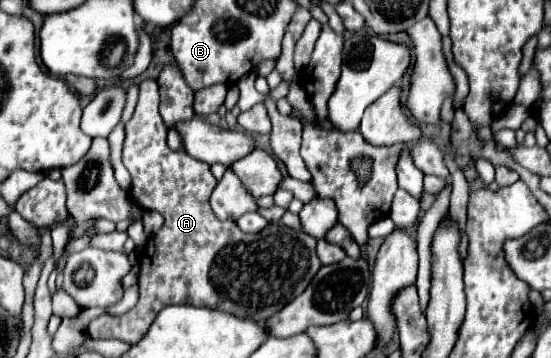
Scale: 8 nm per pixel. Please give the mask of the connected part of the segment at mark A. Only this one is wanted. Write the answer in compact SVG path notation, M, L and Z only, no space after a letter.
M151 78L139 84L135 114L125 124L123 164L133 180L131 200L143 210L159 212L165 224L149 238L143 258L139 258L141 296L137 306L123 316L101 314L91 320L91 338L137 342L159 310L169 304L207 306L237 318L265 322L297 298L317 274L321 266L315 254L317 240L303 230L281 226L279 234L279 224L269 224L265 232L245 234L233 220L221 222L211 214L209 196L217 180L209 172L209 164L195 162L187 152L167 146L167 126L159 116L159 86Z

